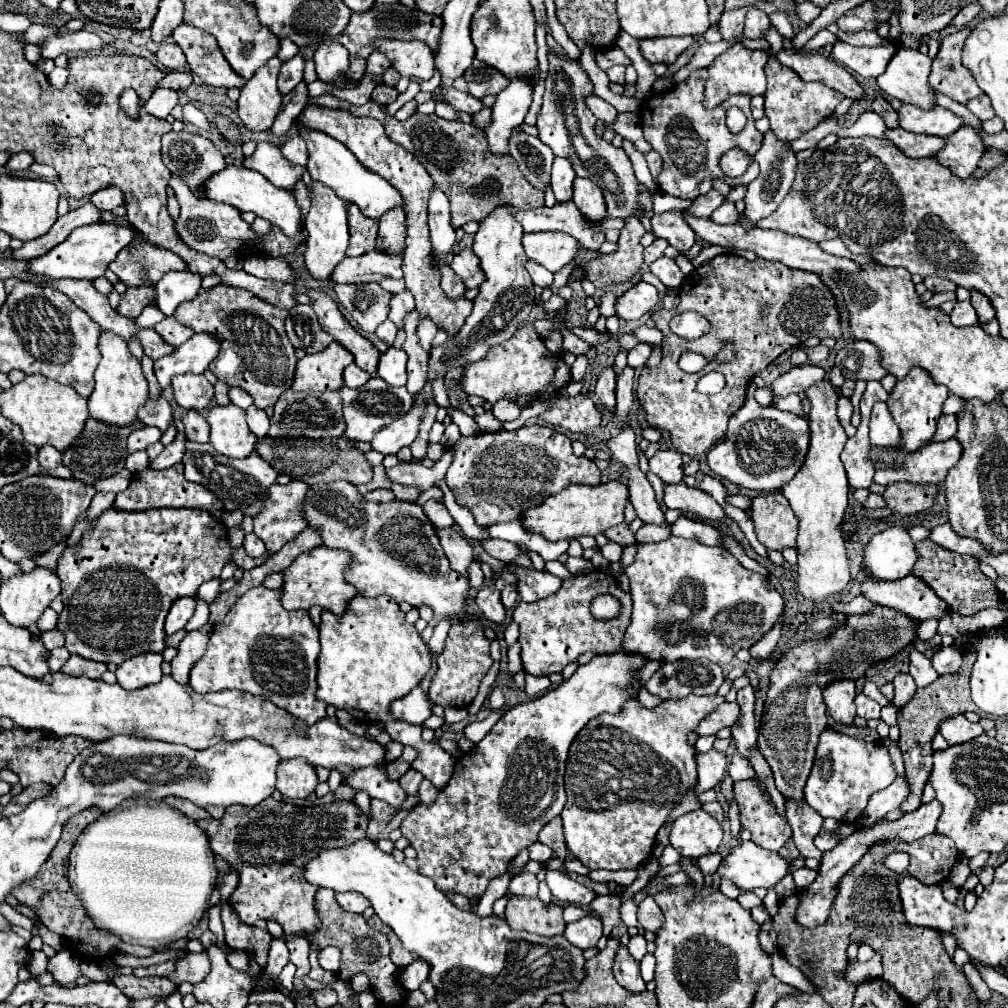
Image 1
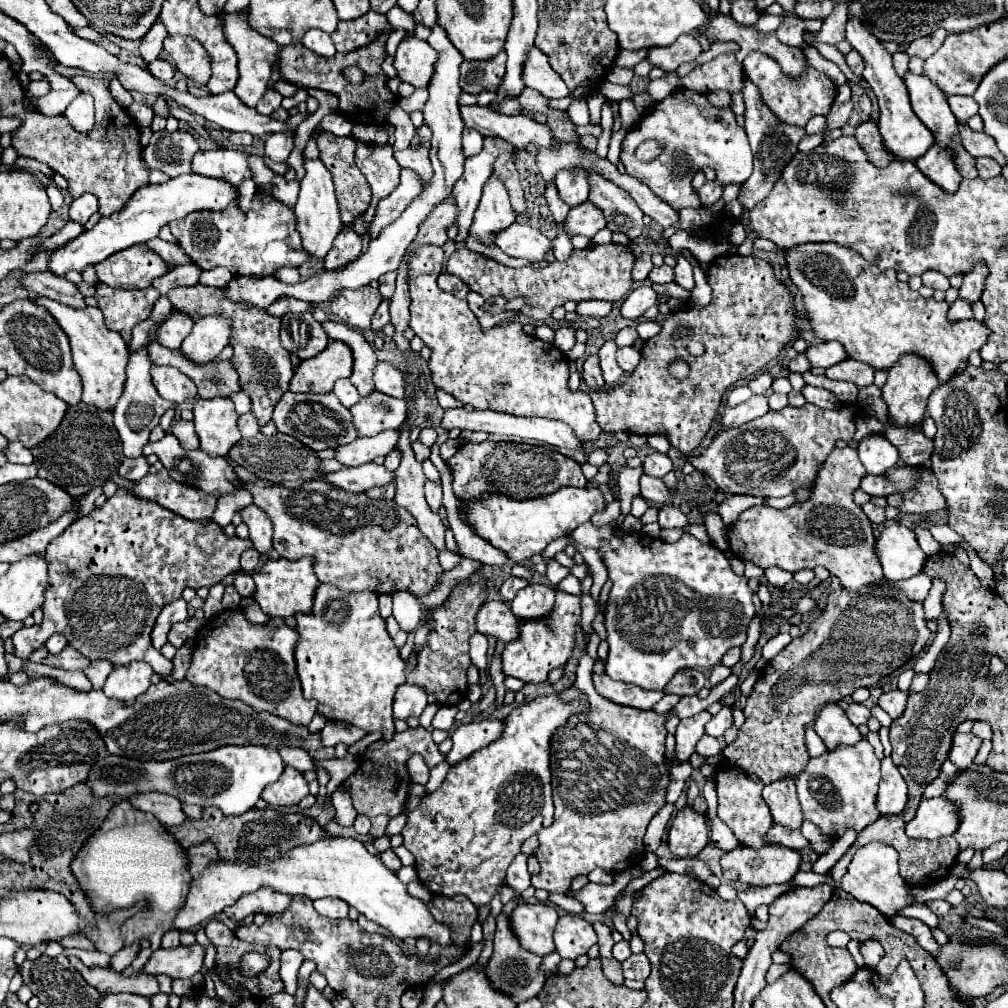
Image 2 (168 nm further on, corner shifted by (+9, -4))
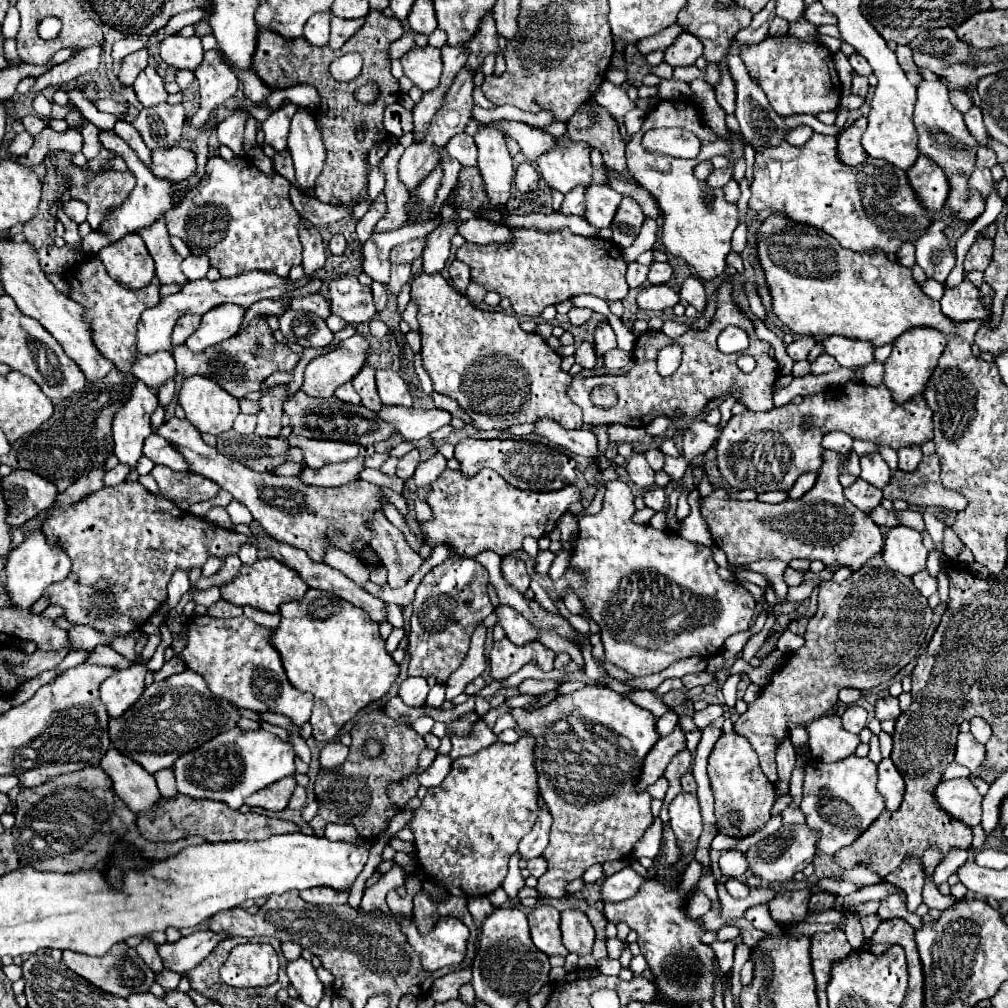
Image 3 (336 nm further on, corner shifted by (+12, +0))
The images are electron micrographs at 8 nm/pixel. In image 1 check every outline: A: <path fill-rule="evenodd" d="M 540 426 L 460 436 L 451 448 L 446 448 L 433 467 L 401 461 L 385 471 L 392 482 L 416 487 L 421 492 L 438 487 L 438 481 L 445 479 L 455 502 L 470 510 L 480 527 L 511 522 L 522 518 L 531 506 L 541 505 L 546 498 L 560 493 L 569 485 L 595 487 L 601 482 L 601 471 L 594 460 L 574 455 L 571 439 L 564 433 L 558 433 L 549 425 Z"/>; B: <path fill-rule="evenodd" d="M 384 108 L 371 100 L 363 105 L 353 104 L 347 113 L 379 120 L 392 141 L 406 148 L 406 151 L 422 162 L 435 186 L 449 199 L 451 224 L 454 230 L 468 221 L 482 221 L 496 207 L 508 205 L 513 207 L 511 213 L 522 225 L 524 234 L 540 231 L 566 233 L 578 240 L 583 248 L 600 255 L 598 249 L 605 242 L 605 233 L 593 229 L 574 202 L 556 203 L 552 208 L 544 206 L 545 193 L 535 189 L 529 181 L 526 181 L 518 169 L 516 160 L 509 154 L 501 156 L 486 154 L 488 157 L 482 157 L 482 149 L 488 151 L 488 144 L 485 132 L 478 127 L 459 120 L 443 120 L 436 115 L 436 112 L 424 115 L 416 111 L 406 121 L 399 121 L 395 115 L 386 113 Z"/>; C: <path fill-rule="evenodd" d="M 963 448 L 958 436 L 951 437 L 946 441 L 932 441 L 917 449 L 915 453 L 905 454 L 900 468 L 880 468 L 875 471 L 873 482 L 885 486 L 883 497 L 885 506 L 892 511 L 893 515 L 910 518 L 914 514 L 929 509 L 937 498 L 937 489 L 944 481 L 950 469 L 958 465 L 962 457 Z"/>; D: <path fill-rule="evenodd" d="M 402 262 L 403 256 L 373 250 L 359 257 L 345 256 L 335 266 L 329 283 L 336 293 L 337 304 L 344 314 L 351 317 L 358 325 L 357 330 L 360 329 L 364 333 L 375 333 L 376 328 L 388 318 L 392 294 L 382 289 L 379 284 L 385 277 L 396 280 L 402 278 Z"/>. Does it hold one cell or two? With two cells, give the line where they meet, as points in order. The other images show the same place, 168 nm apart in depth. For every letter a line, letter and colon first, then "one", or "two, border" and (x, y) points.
A: two, border (451, 447), (452, 459), (445, 473), (445, 478)
B: two, border (543, 206), (526, 209), (513, 208)
C: two, border (885, 486), (894, 481), (930, 482), (937, 486)
D: two, border (378, 284), (372, 281), (368, 283), (345, 282), (332, 285)

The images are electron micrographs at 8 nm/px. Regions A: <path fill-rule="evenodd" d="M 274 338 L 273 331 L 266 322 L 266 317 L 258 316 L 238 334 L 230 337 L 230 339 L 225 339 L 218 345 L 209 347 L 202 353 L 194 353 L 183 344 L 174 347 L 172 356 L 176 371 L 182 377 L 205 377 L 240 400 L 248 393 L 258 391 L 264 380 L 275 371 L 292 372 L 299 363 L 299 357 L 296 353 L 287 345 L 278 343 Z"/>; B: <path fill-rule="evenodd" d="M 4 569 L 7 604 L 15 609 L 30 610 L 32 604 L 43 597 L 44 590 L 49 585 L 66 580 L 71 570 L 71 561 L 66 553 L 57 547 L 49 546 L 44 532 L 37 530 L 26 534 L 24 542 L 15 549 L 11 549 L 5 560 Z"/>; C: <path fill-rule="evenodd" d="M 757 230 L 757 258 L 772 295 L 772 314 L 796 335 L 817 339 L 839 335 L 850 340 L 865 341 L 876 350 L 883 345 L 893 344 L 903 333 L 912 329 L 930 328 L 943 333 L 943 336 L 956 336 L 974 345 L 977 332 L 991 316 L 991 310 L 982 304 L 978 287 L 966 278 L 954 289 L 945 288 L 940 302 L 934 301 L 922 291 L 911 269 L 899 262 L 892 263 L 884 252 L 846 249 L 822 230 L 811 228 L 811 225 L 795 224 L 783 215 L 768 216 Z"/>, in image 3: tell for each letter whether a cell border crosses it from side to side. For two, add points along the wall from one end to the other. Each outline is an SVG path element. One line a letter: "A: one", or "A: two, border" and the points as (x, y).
A: one
B: one
C: two, border (940, 302), (940, 310), (953, 320), (979, 319), (983, 323)

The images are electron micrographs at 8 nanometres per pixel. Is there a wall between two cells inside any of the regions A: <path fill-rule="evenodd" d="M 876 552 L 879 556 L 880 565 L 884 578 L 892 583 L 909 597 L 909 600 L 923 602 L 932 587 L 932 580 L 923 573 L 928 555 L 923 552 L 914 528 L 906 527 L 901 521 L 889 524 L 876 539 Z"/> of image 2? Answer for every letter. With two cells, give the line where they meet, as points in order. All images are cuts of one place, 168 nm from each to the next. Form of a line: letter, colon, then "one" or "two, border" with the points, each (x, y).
A: two, border (922, 572), (907, 578), (893, 582)

